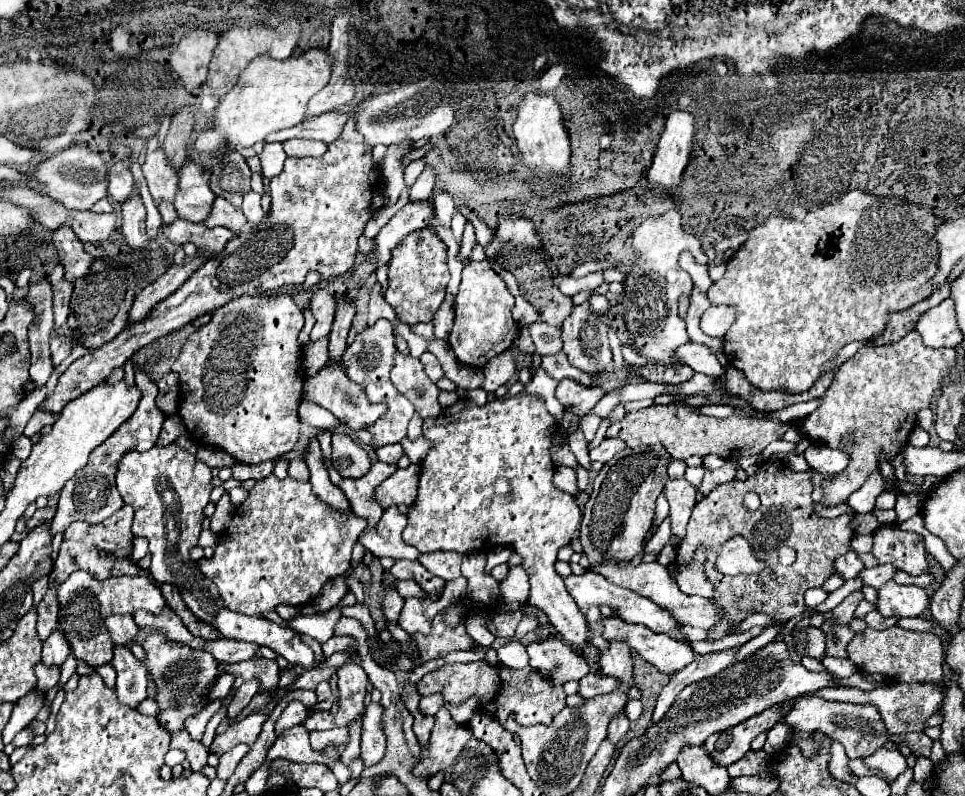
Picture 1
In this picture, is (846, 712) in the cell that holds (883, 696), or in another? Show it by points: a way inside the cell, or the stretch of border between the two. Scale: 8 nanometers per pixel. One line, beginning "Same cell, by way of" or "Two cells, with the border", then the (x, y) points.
Two cells, with the border (802, 696), (819, 697), (828, 701), (873, 705), (879, 711), (889, 734)

